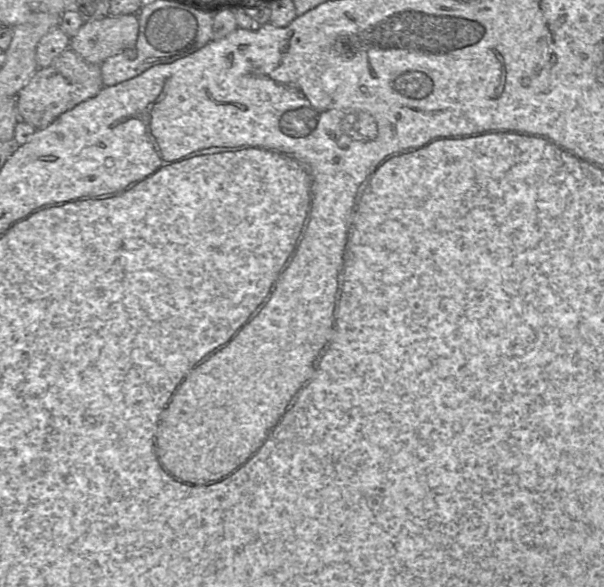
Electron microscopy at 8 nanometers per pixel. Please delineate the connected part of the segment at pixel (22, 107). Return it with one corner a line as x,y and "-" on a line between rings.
68,48
50,66
38,68
30,77
16,98
18,116
36,130
43,129
64,112
96,96
103,87
100,65
87,62

